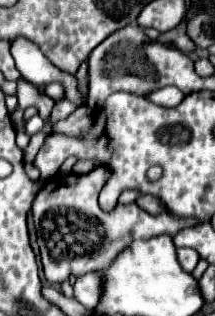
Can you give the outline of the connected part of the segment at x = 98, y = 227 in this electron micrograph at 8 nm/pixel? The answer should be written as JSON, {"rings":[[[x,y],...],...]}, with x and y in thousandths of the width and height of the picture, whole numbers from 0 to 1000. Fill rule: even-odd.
{"rings":[[[451,532],[414,551],[265,551],[209,570],[200,595],[181,601],[153,639],[153,709],[181,753],[200,867],[219,892],[284,899],[321,886],[321,873],[386,873],[405,861],[488,854],[516,842],[535,816],[581,791],[609,766],[712,753],[740,741],[823,741],[823,728],[860,715],[907,715],[898,690],[823,690],[758,665],[730,684],[684,677],[637,646],[544,646],[526,665],[479,665],[460,652],[460,601],[451,576],[488,576],[507,544],[488,532]]]}

